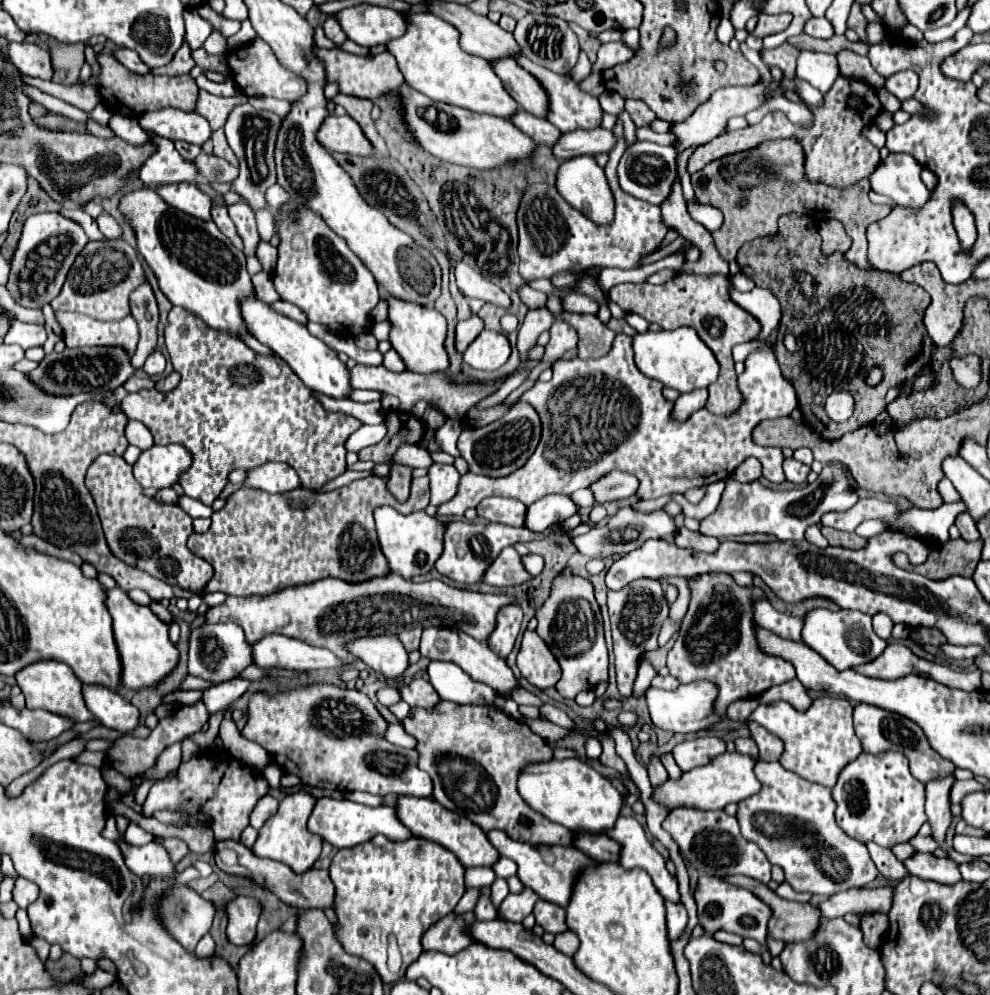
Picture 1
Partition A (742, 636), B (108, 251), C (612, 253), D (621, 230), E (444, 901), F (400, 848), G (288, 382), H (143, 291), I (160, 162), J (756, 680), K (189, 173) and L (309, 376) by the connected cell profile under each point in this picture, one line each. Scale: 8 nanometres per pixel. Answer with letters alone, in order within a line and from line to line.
A J
B
C D
E F
G
H
I K
L

